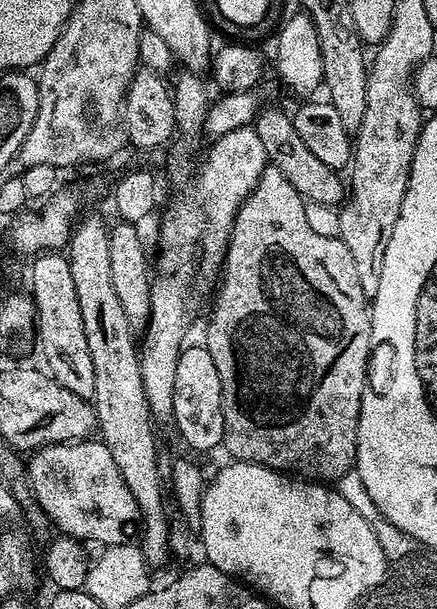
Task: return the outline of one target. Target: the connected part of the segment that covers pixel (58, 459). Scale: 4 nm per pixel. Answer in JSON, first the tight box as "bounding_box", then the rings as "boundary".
{"bounding_box":[27,438,138,546],"boundary":[[[96,438],[46,444],[31,456],[27,461],[27,483],[32,483],[41,510],[64,531],[61,533],[65,537],[81,542],[97,540],[100,546],[122,544],[131,537],[132,523],[138,520],[134,494],[130,494],[107,444]]]}

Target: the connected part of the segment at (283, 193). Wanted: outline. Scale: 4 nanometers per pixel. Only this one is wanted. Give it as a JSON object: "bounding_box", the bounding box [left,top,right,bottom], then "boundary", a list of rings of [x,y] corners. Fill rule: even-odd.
{"bounding_box":[206,166,374,482],"boundary":[[[271,166],[264,169],[256,185],[252,187],[251,194],[244,199],[244,205],[240,207],[236,215],[236,221],[232,227],[232,235],[228,238],[228,251],[224,253],[224,262],[222,265],[222,277],[224,276],[224,282],[220,286],[220,294],[216,298],[216,306],[212,310],[212,318],[208,322],[208,340],[206,339],[206,347],[210,350],[210,358],[214,358],[214,366],[218,369],[218,378],[222,378],[222,410],[224,411],[223,447],[225,449],[228,448],[229,454],[232,455],[231,459],[233,461],[244,461],[248,464],[260,464],[263,467],[272,468],[276,472],[291,474],[296,478],[303,478],[305,481],[337,482],[342,479],[348,471],[354,468],[358,460],[356,455],[356,443],[358,442],[360,407],[362,406],[362,398],[366,391],[364,379],[368,376],[368,355],[372,352],[372,344],[374,345],[374,337],[372,335],[372,314],[370,311],[369,297],[365,296],[362,290],[362,282],[358,282],[358,270],[354,267],[354,258],[350,258],[350,250],[346,250],[346,246],[340,240],[339,236],[323,236],[322,234],[314,234],[314,230],[310,230],[310,222],[306,222],[305,203],[304,197],[298,194],[298,190],[294,190],[294,186],[290,186],[290,182],[286,182],[286,174],[282,174],[282,170],[278,170]]]}

